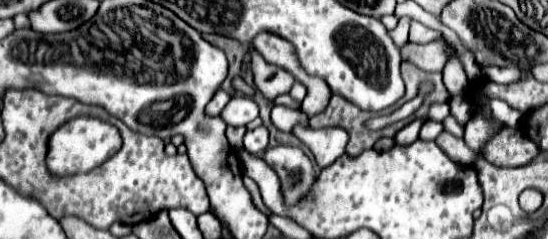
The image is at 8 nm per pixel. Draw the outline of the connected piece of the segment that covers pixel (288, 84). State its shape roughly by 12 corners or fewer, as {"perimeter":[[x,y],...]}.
{"perimeter":[[253,51],[257,89],[271,101],[289,93],[295,77]]}

